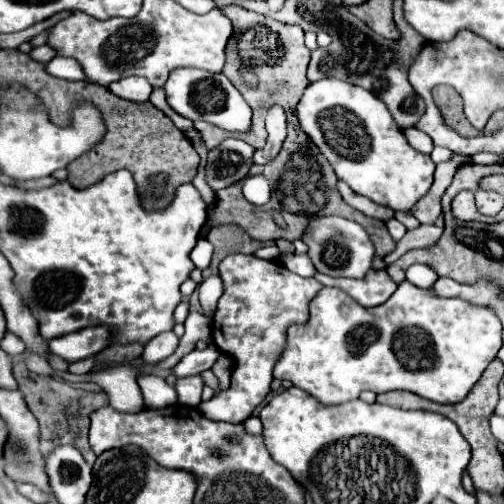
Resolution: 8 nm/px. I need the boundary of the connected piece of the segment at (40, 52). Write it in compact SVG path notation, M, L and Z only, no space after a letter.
M42 44L42 46L36 46L32 52L32 58L36 58L38 62L50 62L54 56L56 56L56 50L48 44Z

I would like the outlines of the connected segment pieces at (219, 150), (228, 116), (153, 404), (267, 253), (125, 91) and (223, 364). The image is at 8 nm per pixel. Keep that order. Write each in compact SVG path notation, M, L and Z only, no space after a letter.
M228 138L208 152L206 180L214 190L228 188L248 176L254 148L244 140Z
M176 68L170 74L164 90L168 104L184 118L206 120L228 132L246 132L250 128L252 110L224 74L212 74L200 68Z
M144 374L138 376L138 386L144 396L144 406L146 408L164 408L172 406L178 400L176 388L170 386L164 378L154 376L154 374Z
M268 244L268 246L262 246L255 251L255 256L265 260L278 260L278 256L280 256L280 250L278 250L278 246L276 244Z
M128 76L128 78L122 78L120 82L112 82L108 86L116 96L120 98L126 98L126 100L134 100L134 102L144 102L150 98L150 92L152 92L152 86L146 78L142 76Z
M222 354L216 362L216 368L212 368L212 372L218 376L222 390L226 390L230 386L230 376L232 376L232 358L228 354Z

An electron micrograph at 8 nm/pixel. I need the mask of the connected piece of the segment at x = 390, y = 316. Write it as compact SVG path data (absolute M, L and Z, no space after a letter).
M408 280L398 286L388 302L376 308L360 306L338 288L324 288L310 302L310 320L304 326L288 328L288 344L274 368L274 378L290 380L324 406L356 400L362 390L376 394L406 390L438 404L454 404L466 398L500 348L502 326L492 308L476 306L462 298L440 298L432 288L418 288Z

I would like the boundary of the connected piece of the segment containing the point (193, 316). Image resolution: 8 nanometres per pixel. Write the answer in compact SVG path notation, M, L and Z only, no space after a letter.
M190 312L188 318L186 318L186 322L184 322L184 326L186 326L186 332L184 332L184 336L180 338L180 346L176 348L176 352L174 352L172 356L168 356L166 360L160 362L162 368L174 368L188 352L194 350L194 346L196 346L198 340L212 342L212 338L210 338L210 322L208 322L208 316L198 314L198 312Z

